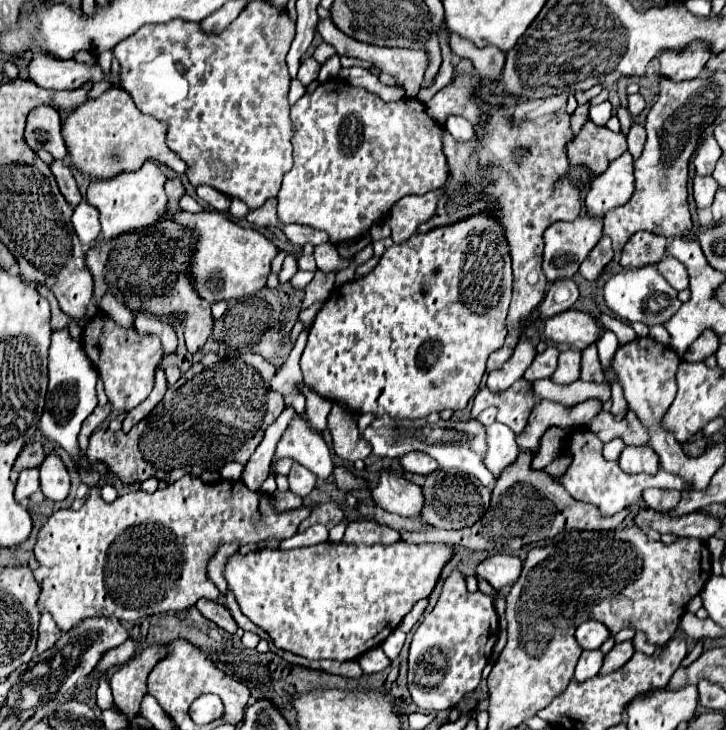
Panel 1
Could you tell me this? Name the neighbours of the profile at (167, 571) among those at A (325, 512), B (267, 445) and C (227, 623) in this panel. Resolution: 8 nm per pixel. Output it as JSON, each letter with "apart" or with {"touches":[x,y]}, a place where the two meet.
{"A":{"touches":[306,517]},"B":{"touches":[248,487]},"C":{"touches":[204,598]}}

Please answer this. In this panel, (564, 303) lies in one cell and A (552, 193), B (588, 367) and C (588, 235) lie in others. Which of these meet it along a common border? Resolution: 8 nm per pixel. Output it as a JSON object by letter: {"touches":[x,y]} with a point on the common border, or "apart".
{"A":{"touches":[543,298]},"B":"apart","C":{"touches":[560,278]}}

